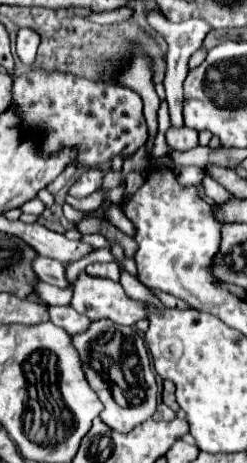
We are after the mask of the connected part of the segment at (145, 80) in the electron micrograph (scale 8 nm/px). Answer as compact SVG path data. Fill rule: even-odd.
M134 57L128 67L118 75L118 81L130 89L134 89L136 93L142 95L144 99L144 117L150 129L150 139L146 142L147 155L152 153L152 141L158 129L158 107L160 107L160 99L154 91L154 83L152 83L152 69L150 69L150 59L148 57Z

